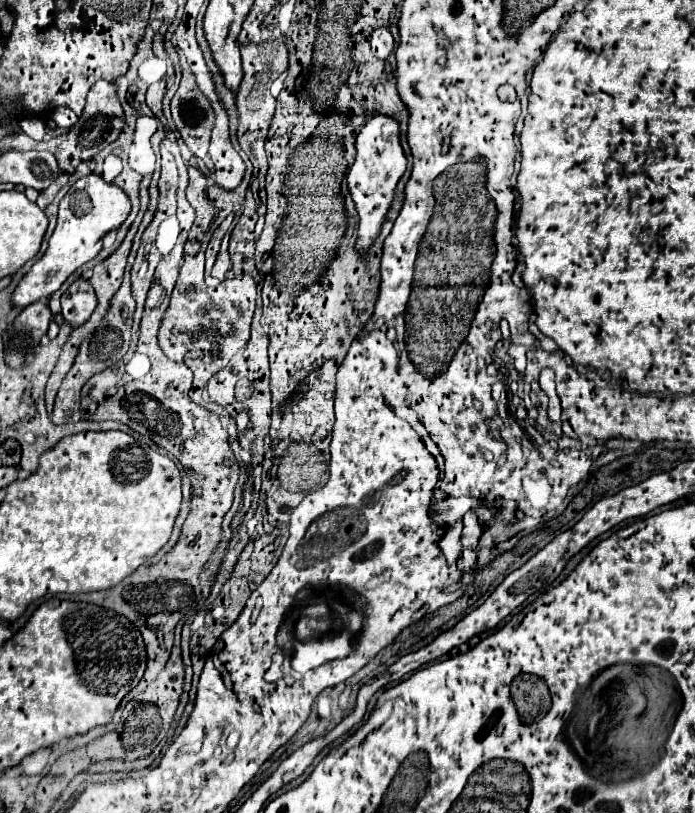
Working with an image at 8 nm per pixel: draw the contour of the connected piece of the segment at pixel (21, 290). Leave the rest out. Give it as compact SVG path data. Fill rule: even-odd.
M91 173L75 181L75 185L67 191L63 201L59 203L57 227L53 235L49 237L47 251L23 275L23 279L19 281L19 285L15 287L11 295L11 305L17 309L23 309L55 293L75 269L79 269L83 263L87 263L101 251L101 237L117 229L125 221L129 211L131 211L131 203L125 197L125 193L117 185L105 183L101 175Z

